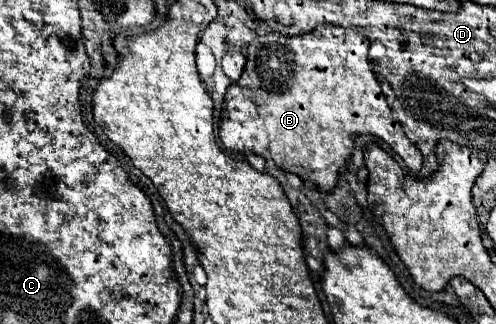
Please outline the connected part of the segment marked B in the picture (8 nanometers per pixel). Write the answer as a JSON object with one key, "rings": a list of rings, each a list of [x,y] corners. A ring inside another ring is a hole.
{"rings":[[[320,24],[314,32],[304,34],[304,36],[284,36],[284,34],[280,34],[280,32],[270,32],[270,34],[266,34],[266,36],[254,38],[254,40],[248,44],[246,66],[244,66],[244,72],[242,72],[240,80],[234,82],[234,84],[228,88],[226,96],[224,96],[224,110],[222,110],[222,122],[220,122],[220,140],[222,140],[224,148],[230,150],[230,152],[238,152],[238,154],[248,154],[248,152],[258,154],[258,156],[262,156],[262,158],[266,158],[266,160],[272,160],[280,170],[292,172],[292,174],[300,176],[302,180],[310,180],[310,182],[314,182],[314,184],[316,184],[320,190],[324,190],[324,192],[332,192],[332,188],[338,184],[338,178],[340,178],[342,170],[348,166],[348,160],[352,158],[352,152],[354,152],[354,140],[352,140],[352,138],[354,138],[354,136],[360,136],[360,134],[372,134],[372,136],[382,138],[390,148],[394,148],[394,152],[402,156],[402,160],[406,162],[406,166],[408,166],[412,172],[418,174],[418,172],[422,170],[422,166],[424,166],[422,154],[420,154],[420,150],[406,138],[406,134],[404,134],[400,122],[396,122],[396,120],[392,118],[392,110],[390,110],[390,106],[386,104],[386,98],[384,98],[384,94],[382,94],[382,90],[380,90],[380,84],[378,84],[378,80],[376,80],[376,76],[374,76],[374,72],[372,72],[372,68],[370,68],[370,64],[368,64],[368,46],[370,46],[368,38],[362,36],[360,32],[350,30],[350,28],[336,28],[336,26],[332,26],[332,24]]]}

